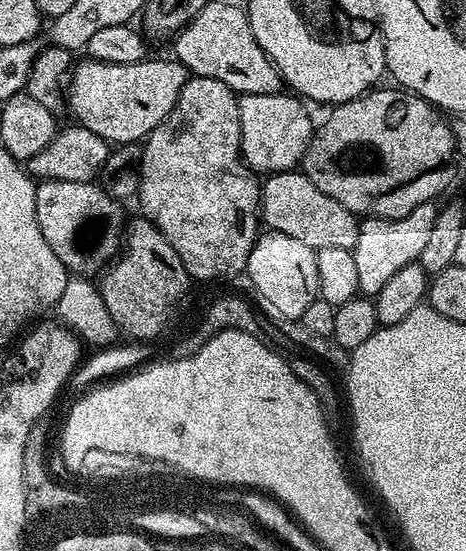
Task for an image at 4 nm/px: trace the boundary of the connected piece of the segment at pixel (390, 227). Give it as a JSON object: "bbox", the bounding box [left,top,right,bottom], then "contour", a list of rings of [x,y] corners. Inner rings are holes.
{"bbox":[351,201,438,296],"contour":[[[435,201],[418,204],[414,212],[404,218],[369,218],[365,217],[360,224],[360,235],[351,252],[358,267],[358,288],[364,296],[375,296],[382,292],[383,286],[392,279],[406,264],[419,260],[422,247],[430,237],[434,228],[434,220],[438,213]]]}

